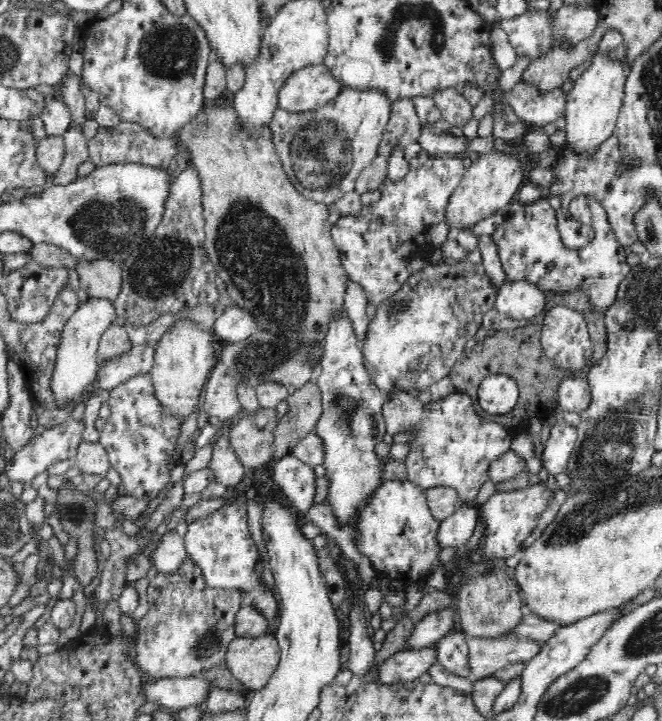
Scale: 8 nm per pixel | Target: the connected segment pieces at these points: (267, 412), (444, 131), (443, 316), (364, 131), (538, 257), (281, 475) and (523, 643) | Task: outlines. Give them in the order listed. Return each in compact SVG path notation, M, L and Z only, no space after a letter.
M260 408L252 416L244 416L232 426L229 432L229 443L234 449L244 468L253 468L256 470L263 464L270 464L270 457L273 443L273 428L276 426L277 418L274 415L274 409Z
M444 120L432 125L424 128L419 139L418 143L423 150L428 151L431 157L462 158L465 156L471 141L468 140L468 136L464 136L460 127L455 128Z
M474 260L429 264L413 274L394 299L377 308L376 317L371 321L370 334L364 342L364 356L366 367L375 376L376 383L384 389L390 389L393 385L428 388L448 375L453 365L463 360L466 341L481 326L482 316L494 308L498 289L496 280L488 275L487 268Z
M344 87L343 94L337 100L316 111L291 112L278 106L268 128L272 134L275 152L292 183L309 200L327 206L336 203L344 194L354 191L357 176L377 158L391 112L388 101L380 93L357 92L350 87Z
M539 199L536 202L522 204L511 216L500 224L492 236L502 259L506 281L530 281L542 291L583 292L589 299L589 310L603 315L618 300L620 284L628 280L631 267L626 261L628 249L623 247L612 234L612 227L604 208L592 202L594 208L588 208L590 226L596 230L594 242L581 249L570 249L561 239L557 225L557 206L553 200Z
M292 454L270 464L272 484L280 490L280 498L288 508L294 506L307 511L312 504L315 493L314 473Z
M512 634L492 639L467 638L470 667L475 680L490 677L492 673L512 664L525 665L543 651L542 639Z

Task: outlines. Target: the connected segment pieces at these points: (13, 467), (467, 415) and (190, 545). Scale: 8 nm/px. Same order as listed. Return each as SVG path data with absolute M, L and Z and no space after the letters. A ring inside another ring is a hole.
M75 420L68 426L58 424L50 427L41 435L34 436L26 446L8 454L8 457L5 458L6 464L2 468L2 476L6 480L14 482L14 484L29 486L35 476L38 476L41 472L46 472L52 464L56 464L56 462L64 459L76 459L78 454L77 448L82 442L82 430L84 430L83 421Z
M458 392L440 404L431 404L429 400L426 405L426 416L416 426L416 429L418 429L416 442L410 444L414 452L406 458L409 482L419 485L426 491L434 487L455 488L465 502L476 498L478 490L488 480L486 474L488 462L510 449L511 438L509 438L509 433L497 424L482 423L481 417L472 408L472 400L469 399L469 396Z
M245 505L224 506L206 517L192 517L186 519L187 530L183 541L187 553L186 559L192 561L200 569L201 580L204 585L212 589L237 591L244 599L243 604L260 613L266 620L266 634L272 637L278 629L278 618L281 618L283 607L278 593L274 590L275 584L266 582L266 578L258 570L259 542L252 535L248 527ZM268 631L268 632L267 632Z

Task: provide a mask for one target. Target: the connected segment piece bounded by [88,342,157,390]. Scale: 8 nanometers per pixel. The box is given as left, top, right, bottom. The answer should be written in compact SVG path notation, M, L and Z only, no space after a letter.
M143 342L134 345L132 351L122 359L114 360L106 366L101 362L96 381L88 390L95 389L98 385L111 390L125 380L148 375L155 367L156 352L157 348L152 344Z

